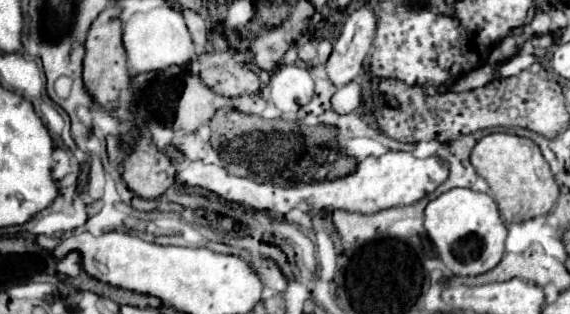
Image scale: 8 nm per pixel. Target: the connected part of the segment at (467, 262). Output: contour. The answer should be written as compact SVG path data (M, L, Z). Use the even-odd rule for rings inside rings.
M451 189L433 199L425 209L425 231L431 237L439 259L455 275L479 275L493 269L505 253L507 227L493 197L471 189Z

